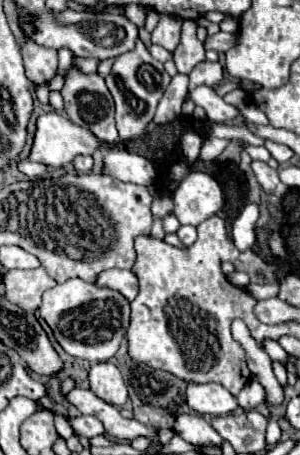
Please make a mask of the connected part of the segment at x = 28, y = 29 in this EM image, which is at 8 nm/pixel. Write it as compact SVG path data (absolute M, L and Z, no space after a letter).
M19 18L17 24L23 30L23 38L25 38L21 46L21 54L23 54L23 66L27 78L35 84L49 82L57 72L57 50L39 46L35 40L31 40L31 36L35 34L35 26L25 18Z

